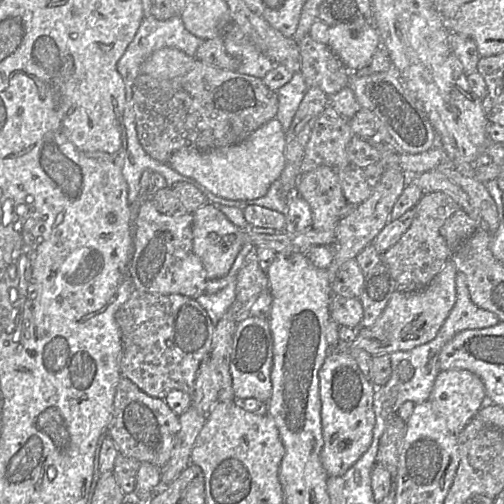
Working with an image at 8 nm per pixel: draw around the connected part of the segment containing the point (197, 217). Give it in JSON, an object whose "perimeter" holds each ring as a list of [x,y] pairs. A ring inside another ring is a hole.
{"perimeter":[[[212,203],[198,208],[193,217],[193,251],[202,262],[207,279],[221,278],[229,272],[244,245],[244,233]]]}

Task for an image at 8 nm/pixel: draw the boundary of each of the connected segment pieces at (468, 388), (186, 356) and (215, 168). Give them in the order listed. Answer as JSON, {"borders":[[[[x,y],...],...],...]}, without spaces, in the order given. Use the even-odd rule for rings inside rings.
{"borders":[[[[462,369],[440,371],[430,396],[431,404],[445,420],[447,428],[458,435],[482,408],[486,396],[485,385],[476,374]]],[[[134,290],[129,299],[115,314],[121,332],[121,376],[128,378],[151,397],[165,399],[171,390],[193,395],[196,376],[201,362],[209,357],[212,349],[214,325],[206,310],[196,300],[183,295],[161,295]]],[[[276,119],[255,130],[241,143],[210,151],[180,149],[168,165],[177,173],[194,179],[211,193],[227,200],[249,201],[263,197],[271,184],[279,180],[285,164],[286,133]]]]}

